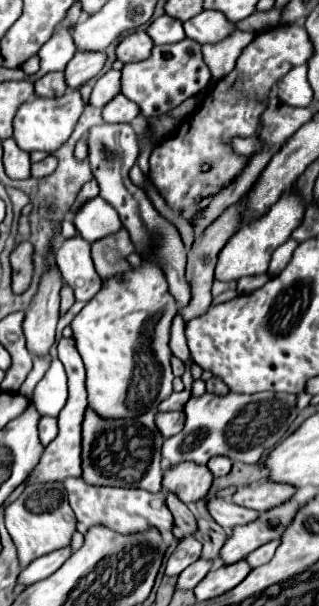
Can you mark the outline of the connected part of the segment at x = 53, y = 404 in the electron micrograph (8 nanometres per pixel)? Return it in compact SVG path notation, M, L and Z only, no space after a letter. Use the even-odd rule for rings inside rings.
M54 357L50 369L42 377L42 381L36 385L32 393L32 401L42 415L56 417L66 405L66 397L68 397L68 389L66 389L64 365L60 363L58 357Z

